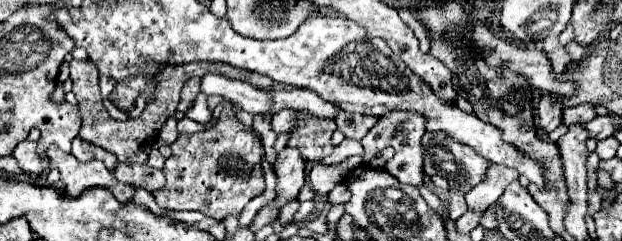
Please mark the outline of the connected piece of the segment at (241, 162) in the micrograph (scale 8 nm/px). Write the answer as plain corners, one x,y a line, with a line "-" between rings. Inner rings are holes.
230,104
222,110
220,120
214,124
214,128
190,136
180,134
170,148
172,148
172,156
165,160
162,170
166,179
166,188
154,194
158,206
162,208
194,210
210,218
216,218
216,212
218,218
224,218
220,214
226,212
238,218
242,208
252,198
264,192
264,176
260,168
260,158
262,158
260,138
252,128
246,128
242,122
236,120

